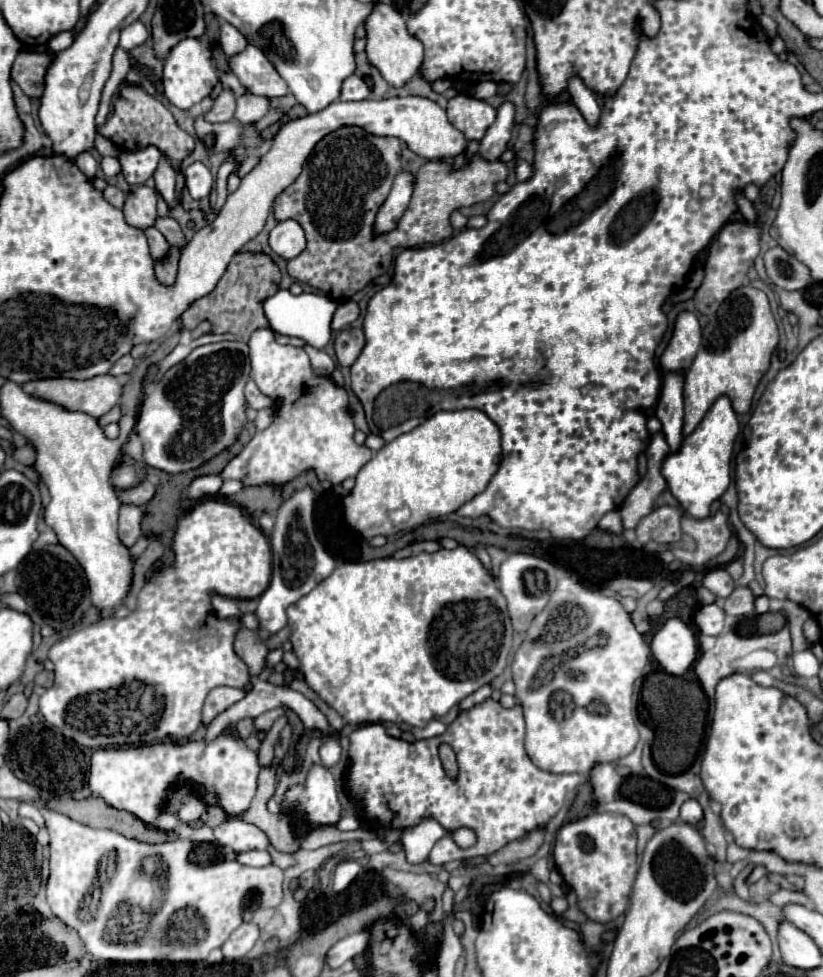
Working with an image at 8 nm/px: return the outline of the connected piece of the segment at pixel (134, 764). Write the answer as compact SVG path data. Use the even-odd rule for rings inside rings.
M220 734L214 742L186 742L186 744L152 744L138 748L98 748L90 760L90 790L92 796L104 798L118 810L130 810L142 822L152 824L160 814L168 788L182 780L194 780L206 790L220 794L218 806L230 816L240 816L256 794L260 764L244 740Z

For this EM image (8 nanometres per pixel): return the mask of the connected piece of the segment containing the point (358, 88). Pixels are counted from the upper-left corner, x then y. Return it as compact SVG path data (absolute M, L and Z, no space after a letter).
M354 74L354 76L346 78L346 82L342 86L342 94L340 94L342 100L366 100L368 96L370 96L370 88L360 76Z

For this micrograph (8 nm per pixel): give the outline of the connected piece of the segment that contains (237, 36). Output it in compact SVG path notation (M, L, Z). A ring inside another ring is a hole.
M224 22L220 26L220 46L226 56L234 56L234 54L238 54L238 50L244 50L248 46L248 42L232 24Z

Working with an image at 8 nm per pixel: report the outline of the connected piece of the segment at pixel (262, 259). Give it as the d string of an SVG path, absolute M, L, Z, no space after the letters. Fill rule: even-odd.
M236 254L228 264L228 270L222 274L218 286L206 298L194 302L190 310L186 310L186 314L182 316L184 328L194 330L200 322L208 320L212 324L214 334L230 332L238 340L248 342L254 330L268 326L266 316L262 312L262 304L268 296L272 296L278 290L278 282L280 270L266 254Z

